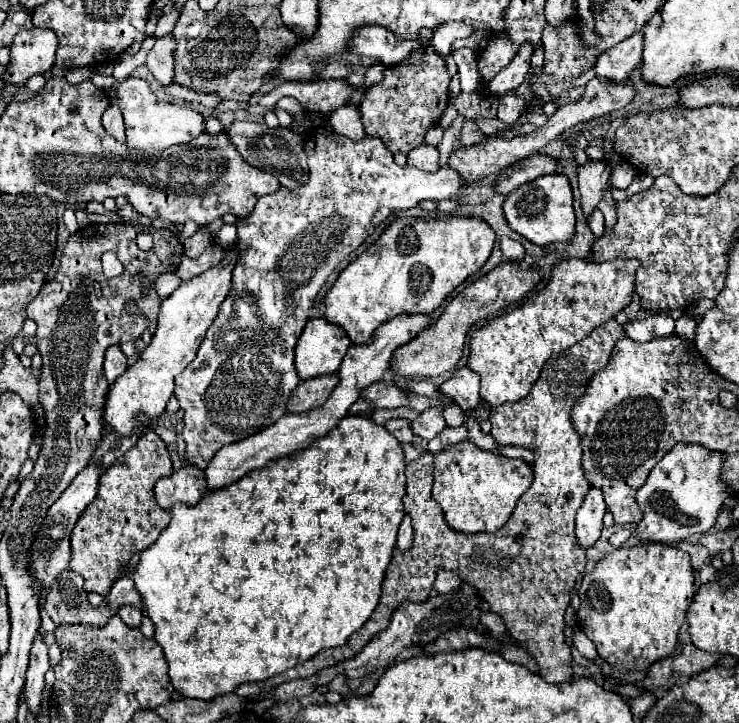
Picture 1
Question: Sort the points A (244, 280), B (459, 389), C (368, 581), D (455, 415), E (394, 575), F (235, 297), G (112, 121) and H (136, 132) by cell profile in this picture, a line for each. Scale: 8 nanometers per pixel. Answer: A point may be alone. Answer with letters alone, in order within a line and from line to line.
A F
B
C
D
E
G
H

